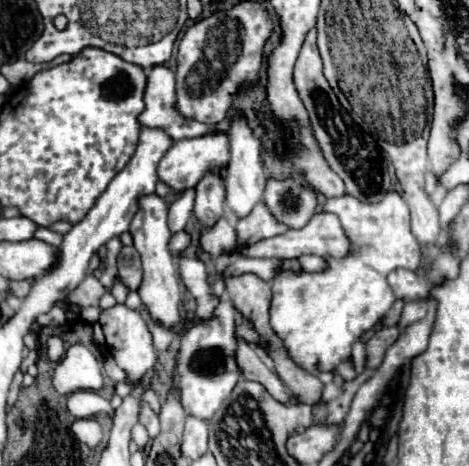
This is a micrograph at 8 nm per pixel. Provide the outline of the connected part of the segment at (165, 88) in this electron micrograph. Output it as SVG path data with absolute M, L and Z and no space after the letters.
M167 66L149 70L145 110L139 114L139 124L147 128L163 128L173 140L197 138L209 128L203 122L187 120L175 112L175 74Z

